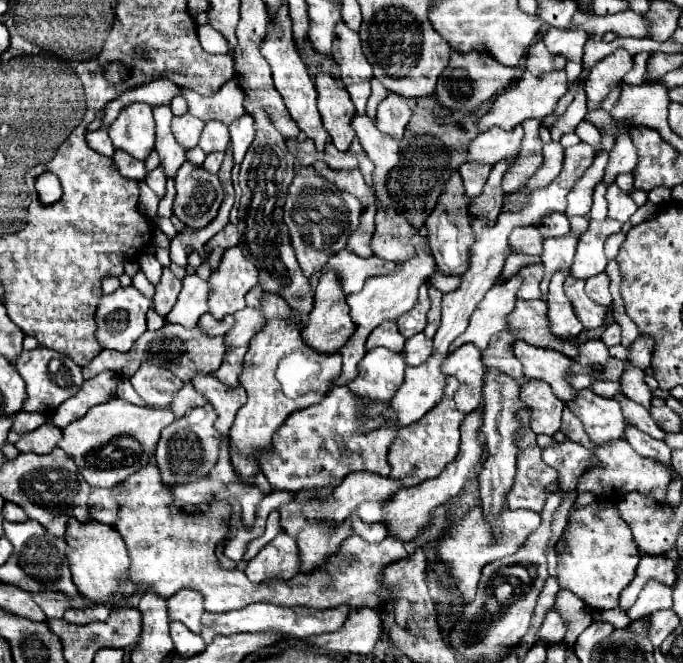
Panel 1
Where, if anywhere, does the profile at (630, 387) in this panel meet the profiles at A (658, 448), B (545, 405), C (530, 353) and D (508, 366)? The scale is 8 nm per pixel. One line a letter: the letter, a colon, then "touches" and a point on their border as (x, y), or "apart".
A: apart
B: apart
C: apart
D: apart

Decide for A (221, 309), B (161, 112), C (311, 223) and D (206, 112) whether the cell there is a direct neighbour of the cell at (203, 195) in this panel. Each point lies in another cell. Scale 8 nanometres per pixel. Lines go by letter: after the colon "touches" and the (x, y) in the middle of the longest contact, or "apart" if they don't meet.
A: apart
B: touches (178, 169)
C: apart
D: apart

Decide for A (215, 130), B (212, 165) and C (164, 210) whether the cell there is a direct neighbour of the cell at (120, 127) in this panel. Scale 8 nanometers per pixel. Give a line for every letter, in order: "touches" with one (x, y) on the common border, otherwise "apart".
A: apart
B: apart
C: apart

